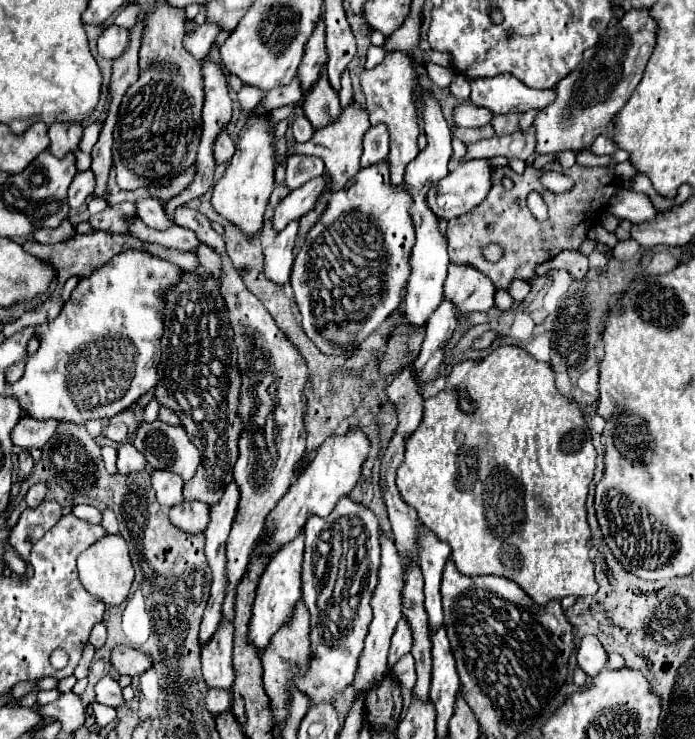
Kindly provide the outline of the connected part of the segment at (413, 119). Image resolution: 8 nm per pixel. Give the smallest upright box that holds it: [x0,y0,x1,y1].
[361,52,419,186]

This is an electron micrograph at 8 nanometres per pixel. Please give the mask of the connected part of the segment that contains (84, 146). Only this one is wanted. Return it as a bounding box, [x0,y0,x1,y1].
[81,120,103,154]

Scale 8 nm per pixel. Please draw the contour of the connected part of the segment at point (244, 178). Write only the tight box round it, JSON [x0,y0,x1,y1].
[211,114,275,238]

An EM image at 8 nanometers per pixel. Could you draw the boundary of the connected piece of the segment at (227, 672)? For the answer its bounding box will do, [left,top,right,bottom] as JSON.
[201,624,233,694]

